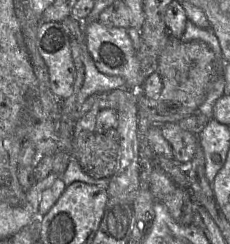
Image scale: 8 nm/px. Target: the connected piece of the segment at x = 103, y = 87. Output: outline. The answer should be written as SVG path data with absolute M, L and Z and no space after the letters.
M81 48L80 58L85 68L85 77L77 95L78 104L82 104L92 94L126 87L123 78L101 73L87 48Z

